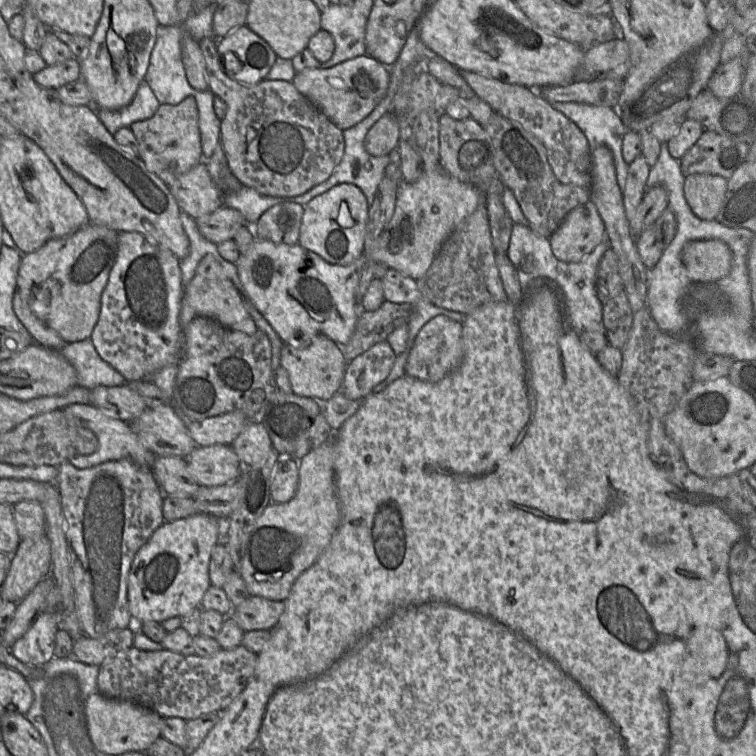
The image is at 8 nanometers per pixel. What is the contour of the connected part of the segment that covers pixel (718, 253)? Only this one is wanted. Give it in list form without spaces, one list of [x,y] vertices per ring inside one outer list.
[[[718,239],[691,240],[683,245],[681,261],[692,283],[713,283],[729,274],[732,253]]]

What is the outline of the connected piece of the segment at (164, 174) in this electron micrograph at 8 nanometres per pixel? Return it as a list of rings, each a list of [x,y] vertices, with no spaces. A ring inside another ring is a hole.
[[[186,97],[176,105],[160,104],[155,114],[129,126],[138,143],[138,157],[147,169],[156,174],[166,185],[203,161],[198,110],[193,97]]]

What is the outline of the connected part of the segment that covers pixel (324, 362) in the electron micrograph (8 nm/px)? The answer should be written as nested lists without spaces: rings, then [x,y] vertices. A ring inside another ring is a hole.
[[[316,335],[307,347],[292,347],[284,343],[280,353],[280,366],[288,373],[292,392],[323,403],[341,390],[347,361],[340,346],[325,335]]]

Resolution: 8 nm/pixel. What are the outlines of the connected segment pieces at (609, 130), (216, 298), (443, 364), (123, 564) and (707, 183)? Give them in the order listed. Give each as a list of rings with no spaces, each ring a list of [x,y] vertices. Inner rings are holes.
[[[559,102],[552,106],[581,129],[588,140],[591,152],[602,145],[611,150],[617,183],[623,193],[629,169],[622,153],[623,139],[627,129],[618,110],[577,102]]]
[[[206,254],[199,262],[191,281],[184,287],[183,301],[196,313],[196,316],[212,318],[222,325],[253,334],[257,327],[246,310],[241,295],[232,281],[225,274],[220,263],[211,254]]]
[[[437,315],[424,325],[416,336],[405,363],[405,373],[421,381],[435,383],[457,369],[463,355],[462,324],[446,315]]]
[[[129,459],[108,461],[86,469],[78,469],[65,461],[58,467],[56,487],[65,519],[75,607],[83,634],[90,638],[99,638],[110,630],[131,627],[134,620],[129,612],[127,598],[131,564],[139,549],[164,522],[164,493],[153,471]]]
[[[692,174],[685,178],[684,195],[692,212],[701,220],[715,220],[723,205],[728,180],[711,174]]]

